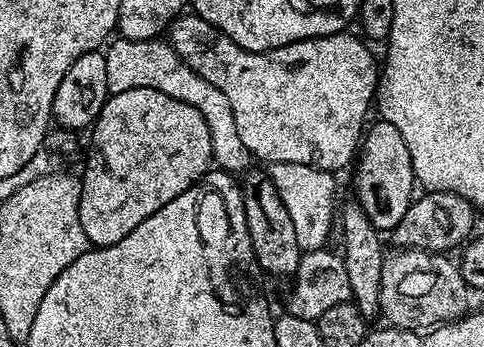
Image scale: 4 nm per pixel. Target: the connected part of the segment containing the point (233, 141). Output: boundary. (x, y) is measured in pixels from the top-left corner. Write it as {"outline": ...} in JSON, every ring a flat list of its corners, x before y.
{"outline":[[117,37,104,48,103,54,107,61,107,89,110,95,127,93,127,89,155,89,159,93,167,93,167,97,175,97,175,101,183,101,199,109,211,133,213,163,220,170,230,173,245,173,250,170,251,156,247,145,243,145,243,140,239,138,235,113,231,113,231,101,227,101,227,97,223,97,223,93,219,93,219,89,215,89,211,81,203,81,203,77,199,77,195,69,188,67,181,60,179,52,164,38,131,41]]}

